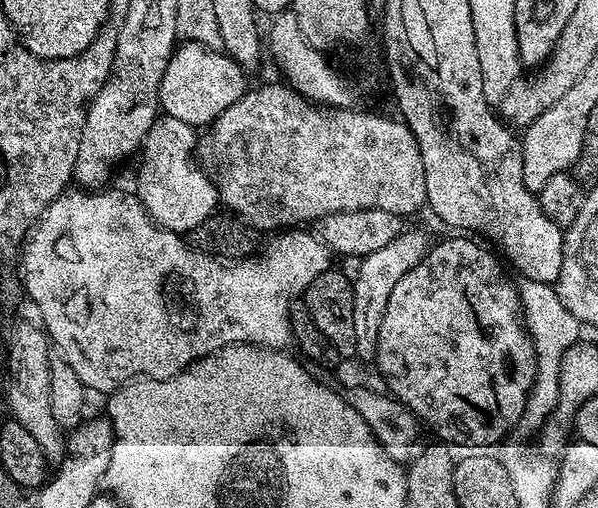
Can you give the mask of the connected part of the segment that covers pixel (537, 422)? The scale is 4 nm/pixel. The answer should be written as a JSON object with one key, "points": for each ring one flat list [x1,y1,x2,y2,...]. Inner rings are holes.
{"points":[[523,280,519,284,523,322,530,334,537,353,537,377,526,402,523,428,539,430,557,410,559,399,559,369,564,353,572,344,579,342,582,324,560,301,557,290,548,283]]}

